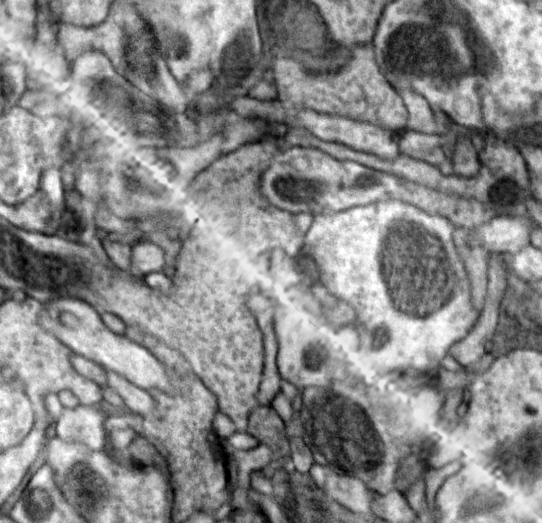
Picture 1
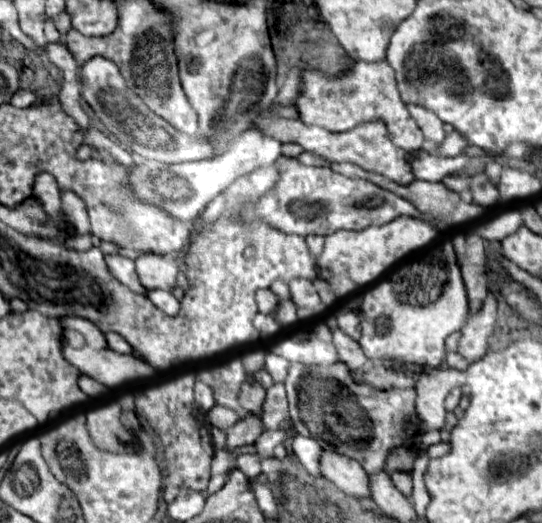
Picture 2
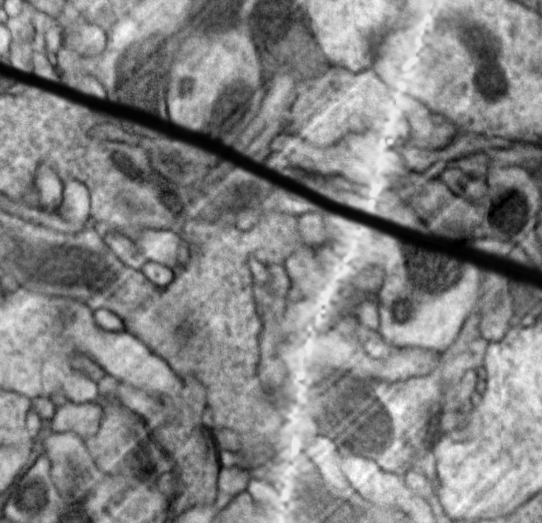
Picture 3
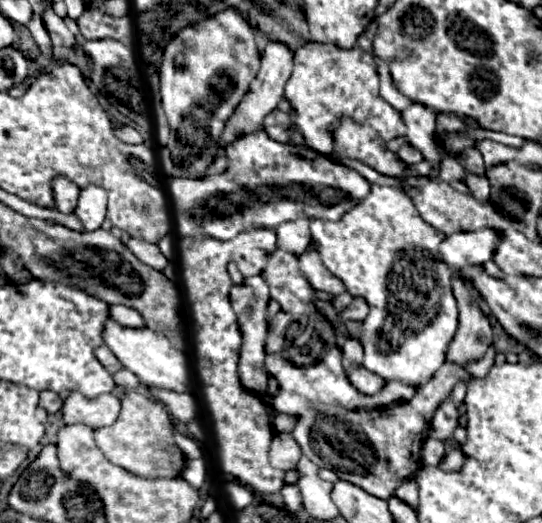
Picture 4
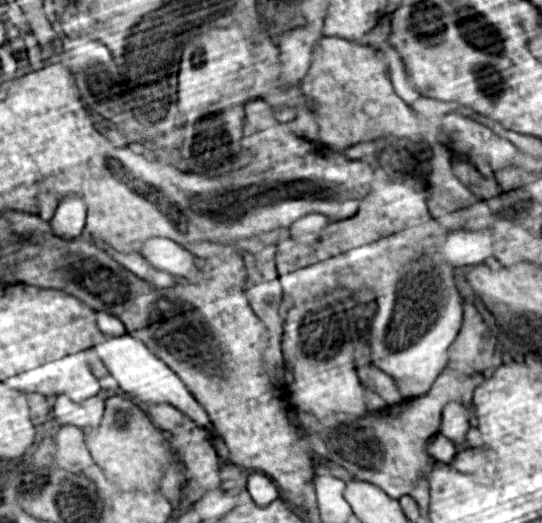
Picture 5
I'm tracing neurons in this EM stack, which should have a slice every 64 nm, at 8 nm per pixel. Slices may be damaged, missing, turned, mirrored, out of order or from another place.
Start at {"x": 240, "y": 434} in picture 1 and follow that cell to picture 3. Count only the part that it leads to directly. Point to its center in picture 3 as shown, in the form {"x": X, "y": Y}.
{"x": 227, "y": 440}

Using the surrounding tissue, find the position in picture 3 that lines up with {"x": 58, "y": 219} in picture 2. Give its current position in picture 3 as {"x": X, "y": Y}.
{"x": 58, "y": 203}

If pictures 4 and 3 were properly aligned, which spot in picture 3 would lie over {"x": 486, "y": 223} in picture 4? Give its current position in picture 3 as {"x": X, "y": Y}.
{"x": 486, "y": 235}

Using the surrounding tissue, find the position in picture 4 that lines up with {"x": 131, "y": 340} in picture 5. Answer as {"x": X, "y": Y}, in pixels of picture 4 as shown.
{"x": 152, "y": 334}

